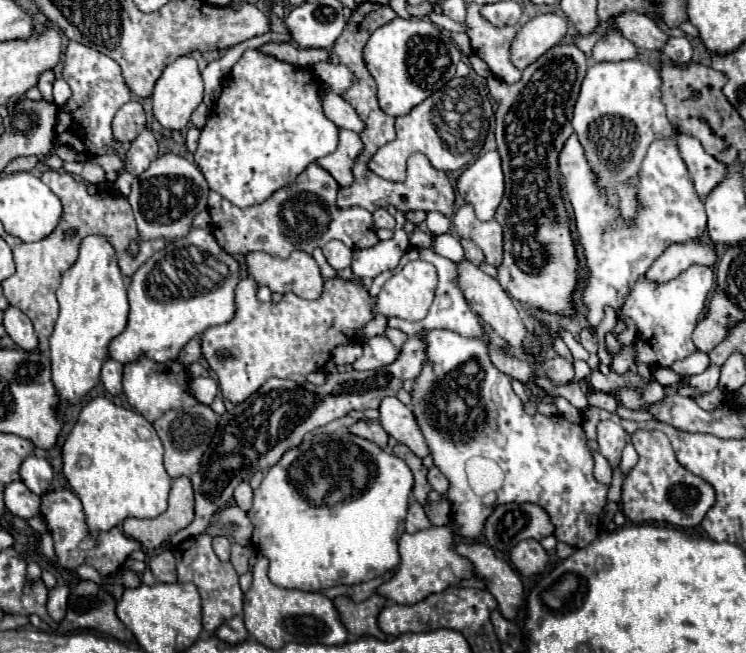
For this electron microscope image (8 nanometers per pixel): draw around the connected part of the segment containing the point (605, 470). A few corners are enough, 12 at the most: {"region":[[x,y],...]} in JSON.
{"region":[[598,452],[594,456],[594,476],[602,484],[610,484],[610,466]]}

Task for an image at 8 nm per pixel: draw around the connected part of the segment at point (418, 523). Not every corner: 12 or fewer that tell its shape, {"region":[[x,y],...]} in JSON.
{"region":[[410,502],[406,532],[430,528],[422,504]]}

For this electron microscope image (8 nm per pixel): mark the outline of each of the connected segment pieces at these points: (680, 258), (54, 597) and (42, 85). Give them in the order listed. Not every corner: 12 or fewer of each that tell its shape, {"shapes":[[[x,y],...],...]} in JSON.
{"shapes":[[[672,244],[646,278],[662,284],[692,264],[714,266],[712,244]],[[58,584],[48,594],[48,614],[54,622],[66,616],[70,588]],[[42,72],[38,88],[44,100],[52,100],[54,72]]]}

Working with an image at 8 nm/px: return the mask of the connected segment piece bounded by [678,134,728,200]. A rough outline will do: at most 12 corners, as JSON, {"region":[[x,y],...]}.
{"region":[[678,134],[678,152],[704,200],[728,174],[700,140]]}

